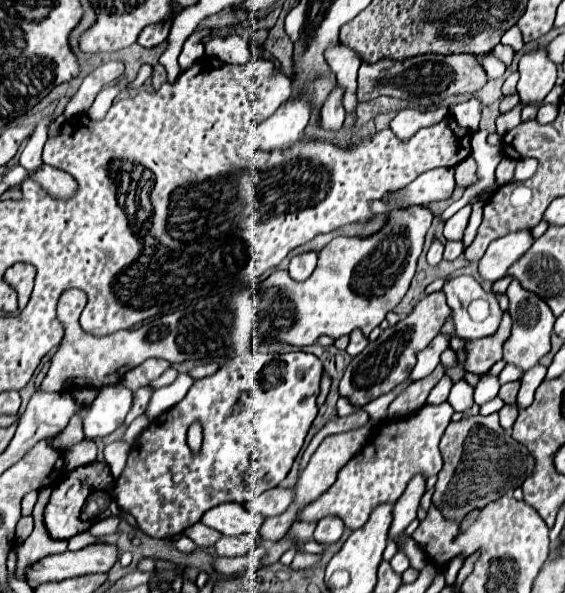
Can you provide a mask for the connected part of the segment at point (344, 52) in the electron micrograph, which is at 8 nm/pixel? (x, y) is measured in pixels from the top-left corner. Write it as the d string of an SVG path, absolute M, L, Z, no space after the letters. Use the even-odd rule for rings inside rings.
M339 43L339 45L327 47L325 61L327 61L329 69L337 75L337 81L343 83L343 87L345 87L345 99L343 99L345 111L355 111L355 107L357 107L357 97L355 97L357 69L361 65L361 57L351 47L345 47Z

